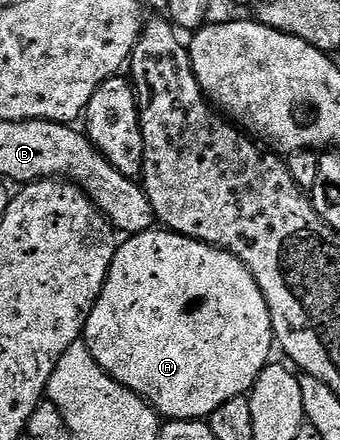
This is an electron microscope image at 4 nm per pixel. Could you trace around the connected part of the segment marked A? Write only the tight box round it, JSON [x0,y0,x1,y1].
[84,229,276,421]

